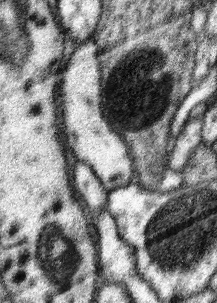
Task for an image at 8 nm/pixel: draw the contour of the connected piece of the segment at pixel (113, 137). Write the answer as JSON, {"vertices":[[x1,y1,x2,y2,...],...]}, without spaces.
{"vertices":[[92,39,76,44,68,65,59,74,60,90,57,90,57,98,61,100,63,132,66,134,64,145,72,149,78,161,91,166,109,193,131,183,135,166,132,156,128,154,128,146,102,116,101,66,97,57,99,53,99,47]]}

